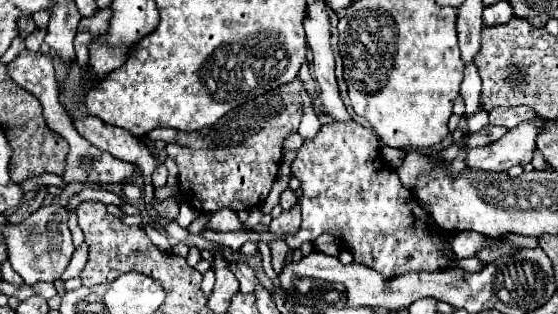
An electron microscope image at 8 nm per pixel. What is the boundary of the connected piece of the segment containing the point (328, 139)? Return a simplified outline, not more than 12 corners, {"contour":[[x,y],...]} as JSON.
{"contour":[[355,120],[295,150],[291,250],[339,236],[385,280],[445,270],[439,228]]}

